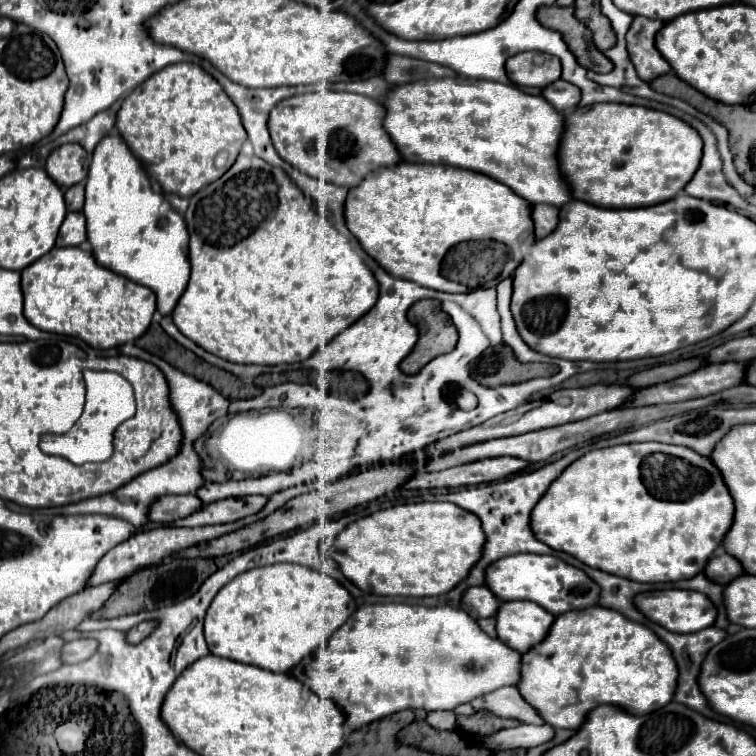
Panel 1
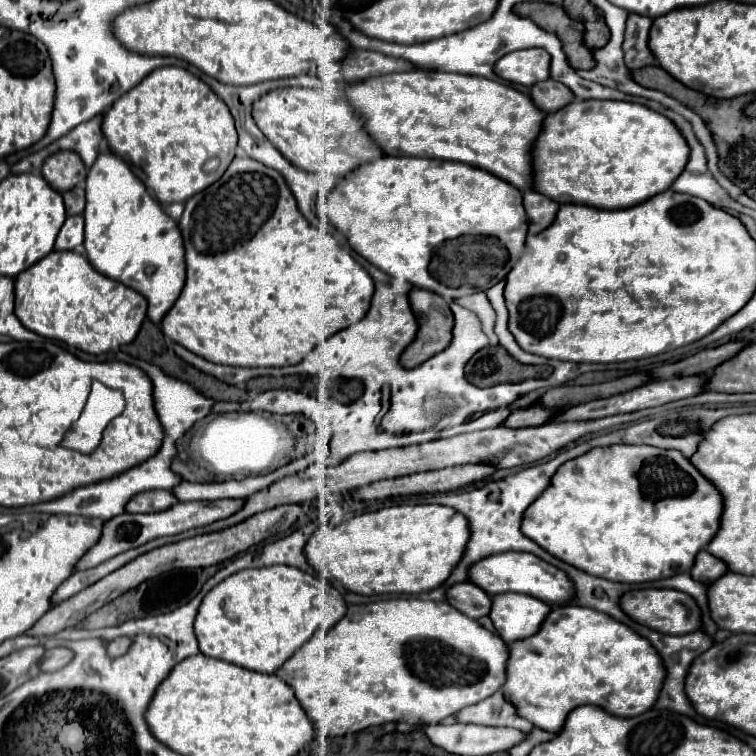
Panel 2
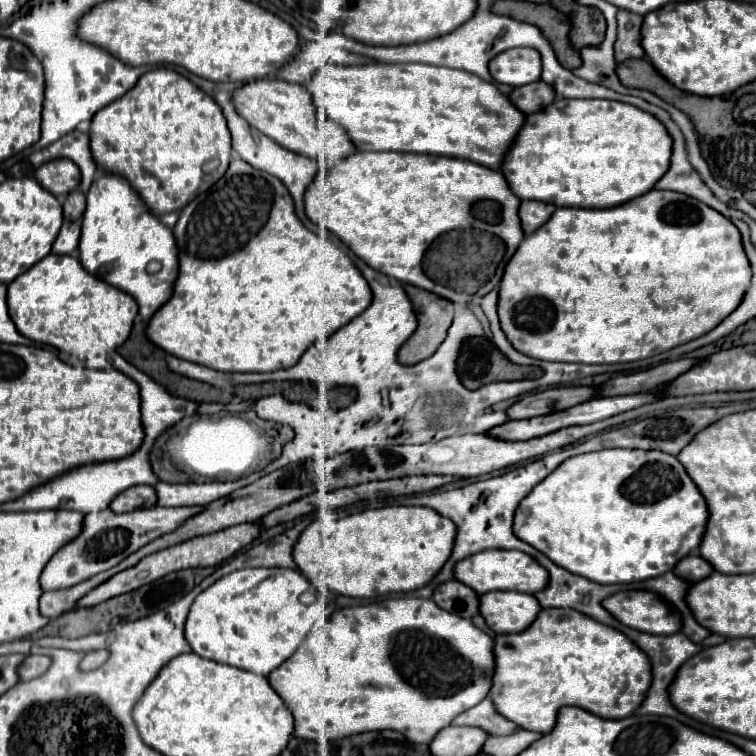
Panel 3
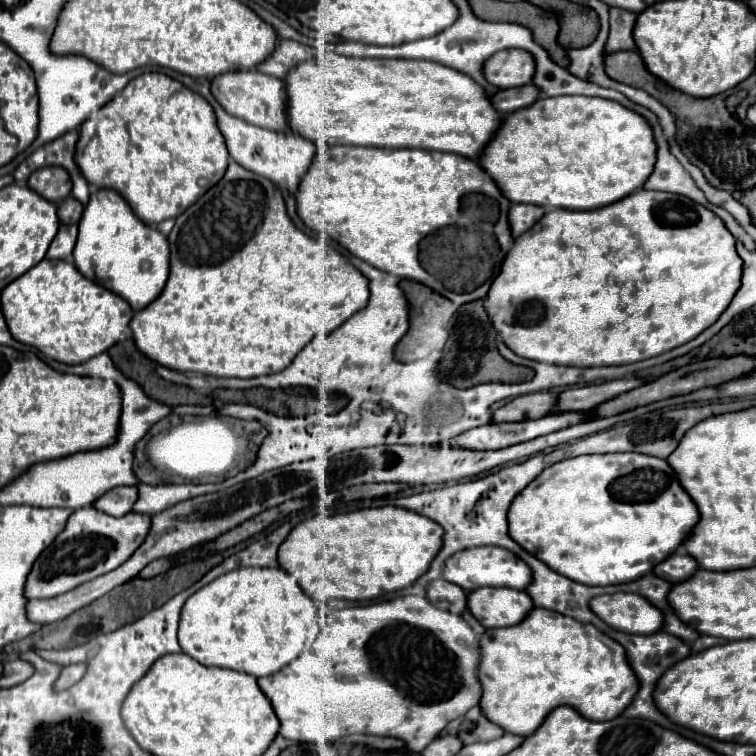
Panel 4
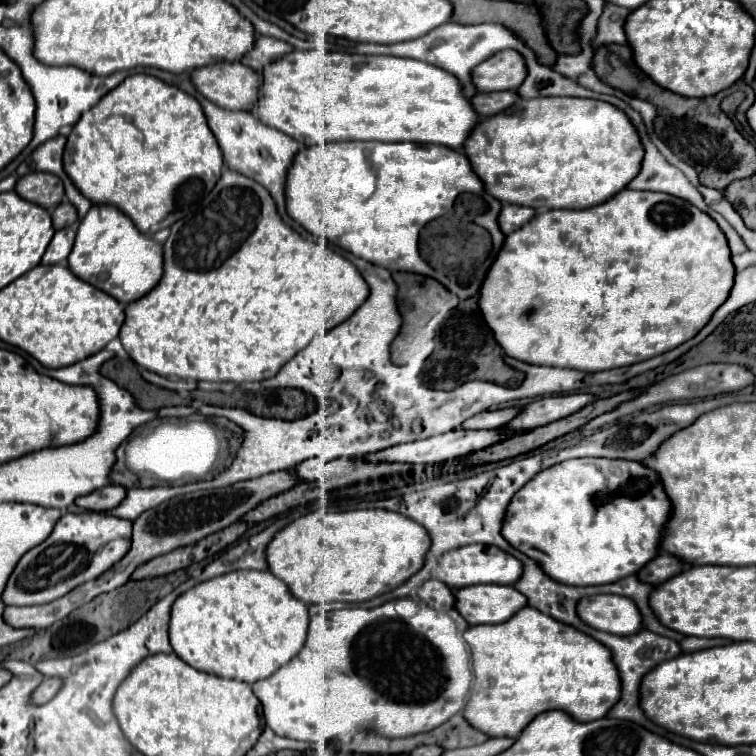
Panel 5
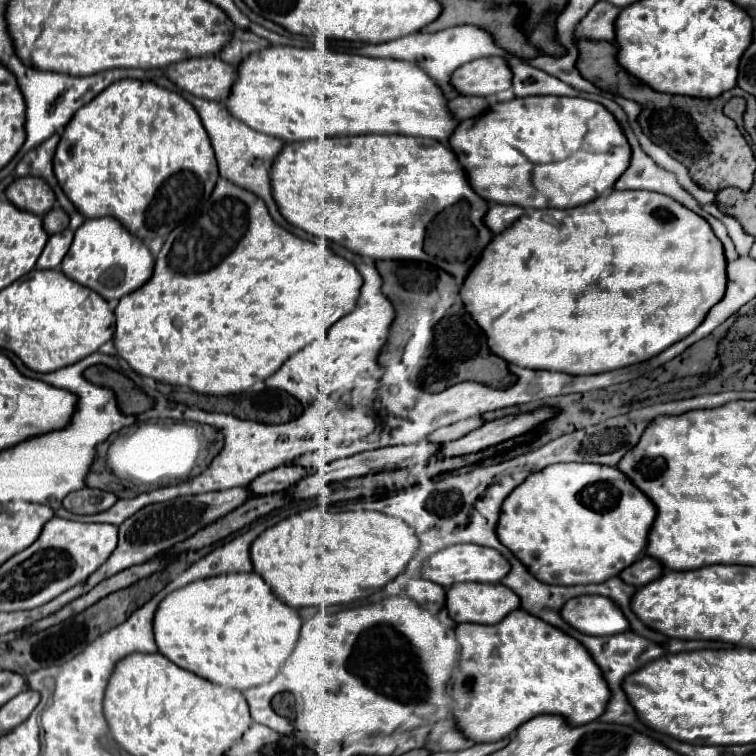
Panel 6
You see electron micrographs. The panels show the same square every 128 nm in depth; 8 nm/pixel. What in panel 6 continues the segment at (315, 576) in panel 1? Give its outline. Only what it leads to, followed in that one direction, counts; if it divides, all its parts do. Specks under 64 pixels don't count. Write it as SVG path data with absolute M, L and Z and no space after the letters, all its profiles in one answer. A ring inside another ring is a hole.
M256 572L212 576L174 590L158 606L154 638L160 654L184 670L240 692L270 682L292 654L302 618Z

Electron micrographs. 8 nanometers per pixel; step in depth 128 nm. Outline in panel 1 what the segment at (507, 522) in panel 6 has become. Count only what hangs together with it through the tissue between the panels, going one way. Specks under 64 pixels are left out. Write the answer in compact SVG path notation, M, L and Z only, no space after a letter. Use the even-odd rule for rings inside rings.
M644 442L644 444L622 444L622 446L592 450L592 452L584 454L582 458L578 458L576 462L572 462L566 468L566 472L560 474L552 482L552 488L548 488L548 492L540 498L540 502L532 510L532 530L540 542L548 544L554 550L568 552L592 568L598 568L608 574L616 574L616 576L622 576L622 578L628 578L634 582L664 582L664 580L684 580L684 578L692 578L692 576L704 572L710 556L720 546L726 532L730 530L732 518L734 518L732 496L724 484L720 470L708 456L700 456L698 452L692 452L690 448L684 448L684 446Z

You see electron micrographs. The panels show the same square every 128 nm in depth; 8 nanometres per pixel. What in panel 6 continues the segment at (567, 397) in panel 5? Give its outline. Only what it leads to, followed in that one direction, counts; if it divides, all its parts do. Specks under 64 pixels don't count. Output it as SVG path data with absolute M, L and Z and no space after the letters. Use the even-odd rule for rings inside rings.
M540 406L540 408L536 408L536 412L526 412L524 416L504 416L500 420L486 422L482 428L466 434L464 438L444 444L444 448L438 456L446 458L446 456L480 452L488 446L522 436L522 434L530 432L532 428L536 428L536 424L544 424L544 420L552 420L552 408L548 408L548 406Z

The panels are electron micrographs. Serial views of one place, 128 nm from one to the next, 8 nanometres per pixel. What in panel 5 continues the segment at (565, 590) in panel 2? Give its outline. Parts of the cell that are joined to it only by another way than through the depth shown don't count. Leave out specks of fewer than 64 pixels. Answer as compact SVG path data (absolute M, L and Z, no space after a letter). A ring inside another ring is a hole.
M470 544L470 546L462 546L446 552L438 560L438 566L434 568L434 578L442 580L452 590L458 590L472 584L516 584L516 580L520 578L520 572L522 572L520 560L516 560L514 556L508 556L508 552L488 544Z

